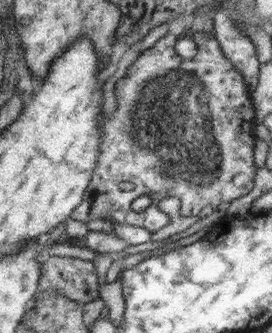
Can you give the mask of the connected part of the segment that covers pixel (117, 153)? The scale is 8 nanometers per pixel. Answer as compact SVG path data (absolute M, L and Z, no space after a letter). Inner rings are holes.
M173 21L168 33L156 41L156 43L150 48L142 50L137 59L127 68L126 74L121 79L118 79L115 84L114 93L117 99L118 107L114 112L114 115L112 115L110 119L106 119L106 123L104 123L107 135L104 141L100 143L102 163L100 163L100 161L96 162L96 167L94 167L94 177L92 177L90 187L86 189L84 203L80 203L80 207L76 207L76 209L74 209L74 213L72 213L74 220L82 221L87 224L92 219L107 218L114 223L144 227L144 229L147 229L150 233L154 233L158 231L158 229L162 229L162 227L166 227L166 225L170 223L170 215L158 209L158 203L164 197L178 197L178 199L180 199L180 203L178 205L179 214L182 215L182 217L190 217L198 215L198 213L202 211L204 205L210 204L213 207L217 207L220 204L226 205L226 203L231 202L233 199L244 196L244 194L246 194L248 189L252 186L252 176L254 170L256 169L253 156L254 139L256 137L253 128L256 125L256 114L253 112L253 103L251 100L252 91L248 89L249 85L246 85L246 81L244 76L240 74L240 70L238 70L238 68L234 66L228 58L226 58L226 54L222 51L221 43L218 42L218 39L216 39L214 31L193 31L189 29L188 22ZM182 34L190 36L190 38L196 42L196 45L198 45L198 55L196 55L194 59L182 59L182 57L176 53L176 40L178 40ZM154 165L156 165L156 167L164 167L166 172L172 176L172 180L174 180L174 187L172 187L166 195L152 193L152 191L144 185L144 175L146 175L146 171L148 171L148 169L152 169ZM143 194L150 195L153 202L151 202L150 206L148 206L144 211L138 213L132 210L131 205L136 198Z

